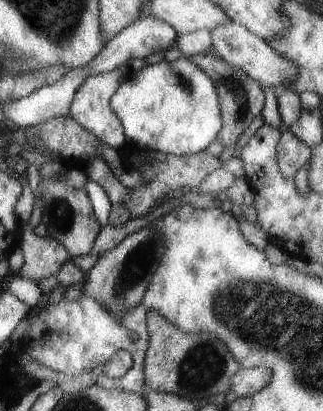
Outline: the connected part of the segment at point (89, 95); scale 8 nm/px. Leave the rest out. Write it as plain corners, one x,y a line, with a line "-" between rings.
123,64
111,71
91,74
75,93
75,97
70,105
70,115
73,121
91,132
100,142
120,151
125,148
127,141
124,136
122,125
119,117
111,109
110,99
113,93
119,89
119,86
126,80
129,75
128,65

